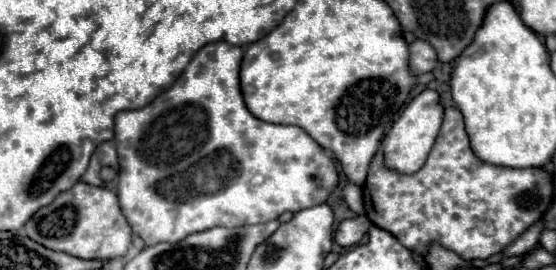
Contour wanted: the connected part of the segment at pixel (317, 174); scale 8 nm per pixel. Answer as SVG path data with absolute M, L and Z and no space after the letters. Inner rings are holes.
M226 42L206 44L200 52L194 54L194 58L186 66L186 70L180 74L180 78L168 90L158 94L150 104L146 104L144 108L138 108L138 110L124 110L124 112L116 114L114 144L118 150L118 158L120 158L120 176L118 176L120 210L126 216L126 220L130 222L132 232L138 234L148 246L152 246L154 242L178 242L178 238L186 238L186 234L196 234L196 232L202 232L202 230L208 230L214 226L234 228L234 226L248 226L248 224L262 224L268 220L276 220L282 212L288 212L288 210L300 212L304 208L312 208L314 204L322 204L328 198L328 194L332 192L332 188L338 184L338 174L336 174L336 166L334 166L332 158L328 158L324 154L324 150L302 128L268 124L248 112L248 108L242 100L242 94L240 94L240 80L238 80L242 52L244 52L242 48L230 46Z

